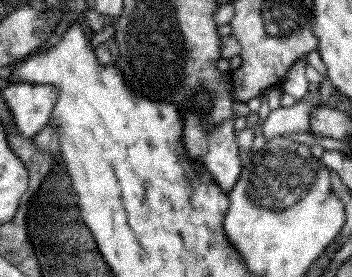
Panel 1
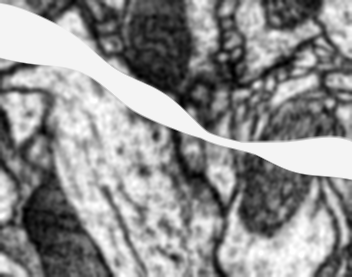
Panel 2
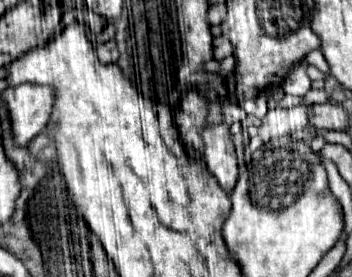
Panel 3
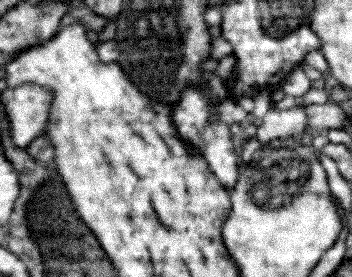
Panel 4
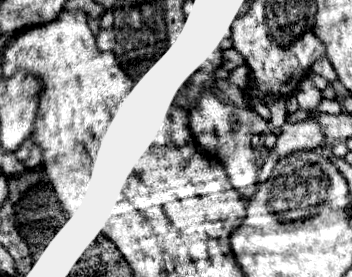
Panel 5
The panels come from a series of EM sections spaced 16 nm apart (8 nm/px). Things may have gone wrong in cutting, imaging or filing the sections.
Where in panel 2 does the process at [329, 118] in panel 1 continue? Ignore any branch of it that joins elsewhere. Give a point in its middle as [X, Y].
[339, 81]

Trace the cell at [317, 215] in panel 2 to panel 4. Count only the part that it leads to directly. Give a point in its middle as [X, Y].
[282, 219]

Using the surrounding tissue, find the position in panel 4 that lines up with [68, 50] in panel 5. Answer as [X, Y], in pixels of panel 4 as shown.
[70, 63]

